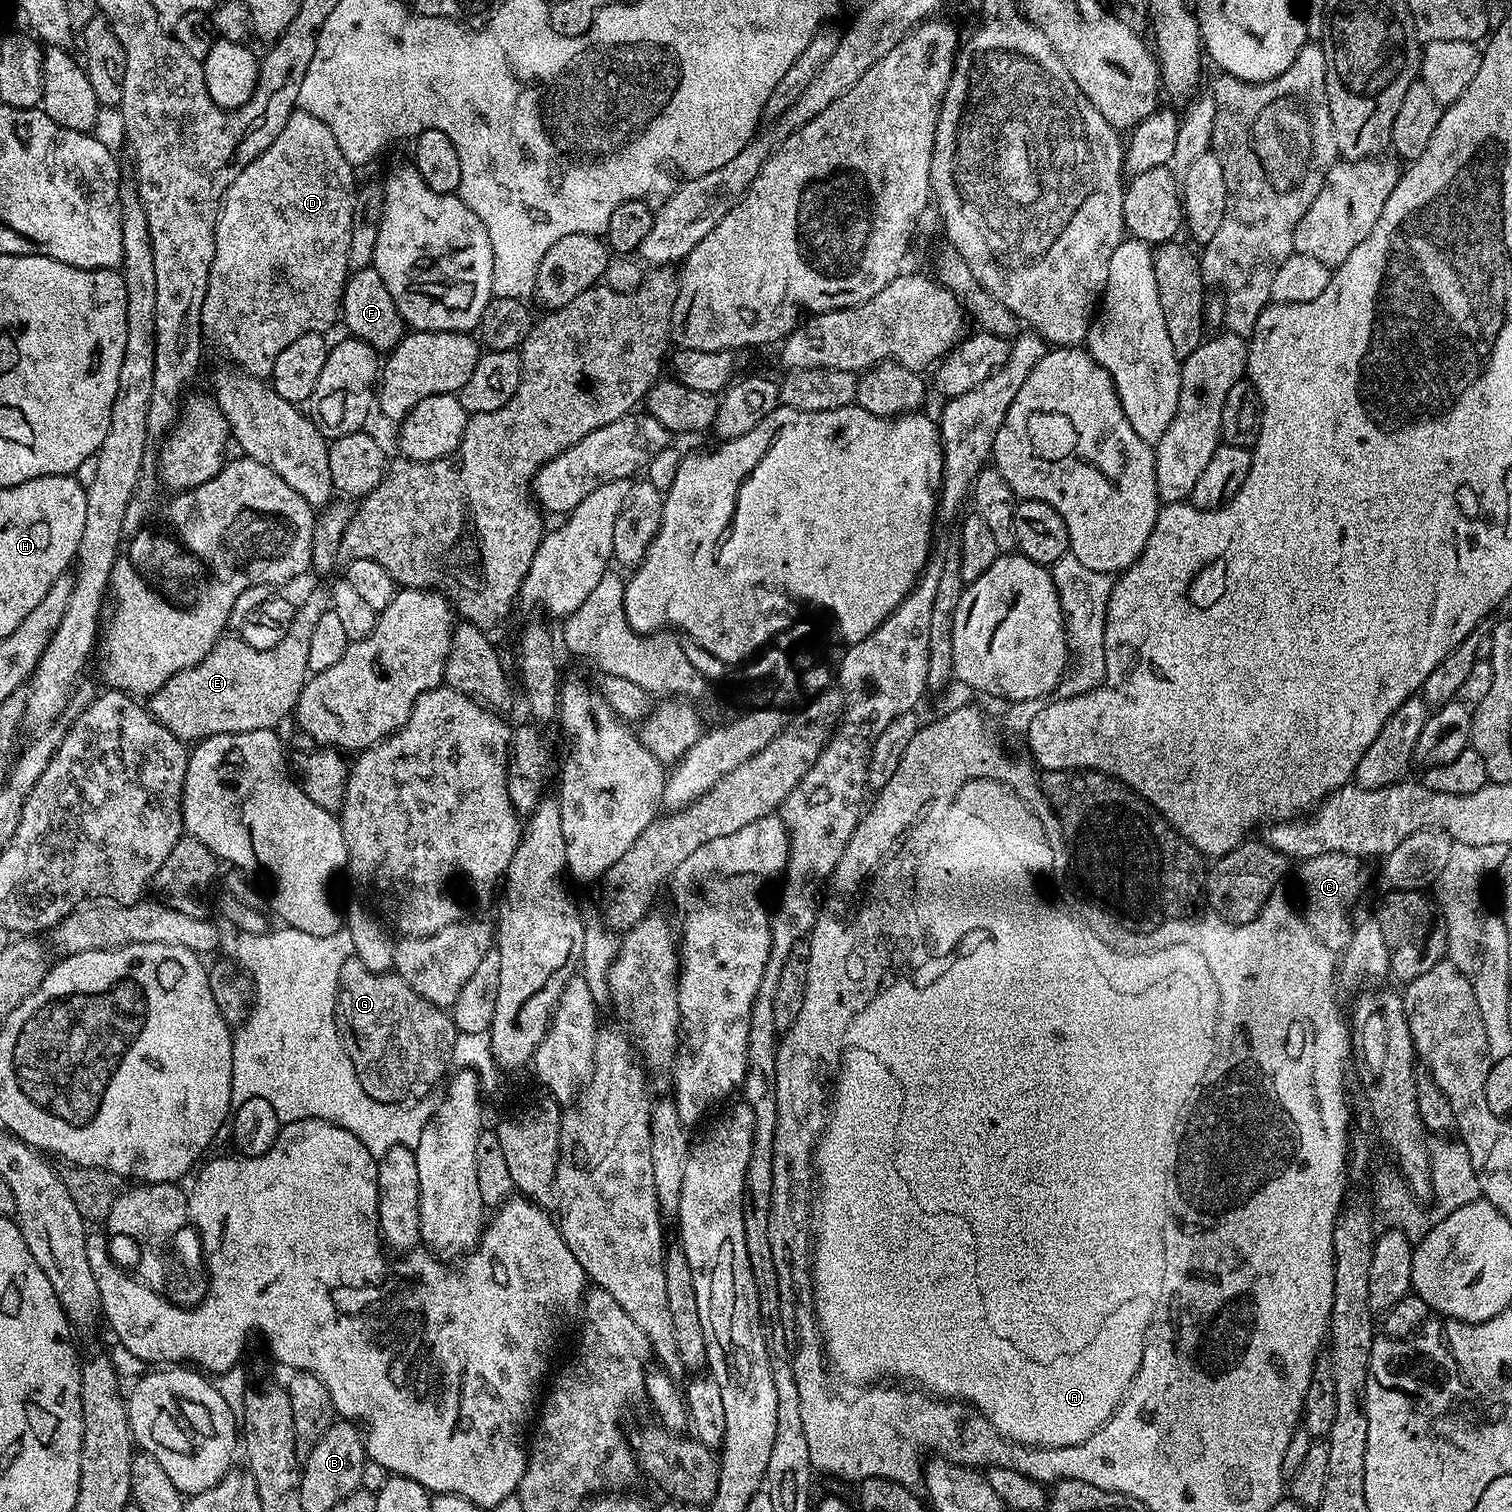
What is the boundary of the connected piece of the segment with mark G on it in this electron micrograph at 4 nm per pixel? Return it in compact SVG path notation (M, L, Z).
M348 960L342 966L338 982L336 1018L340 1025L340 1039L344 1042L346 1054L350 1054L354 1074L358 1074L362 1090L366 1090L370 1098L383 1104L407 1106L425 1099L428 1091L449 1075L448 1063L451 1065L456 1055L456 1023L445 1009L420 997L394 971L366 970L360 960Z

